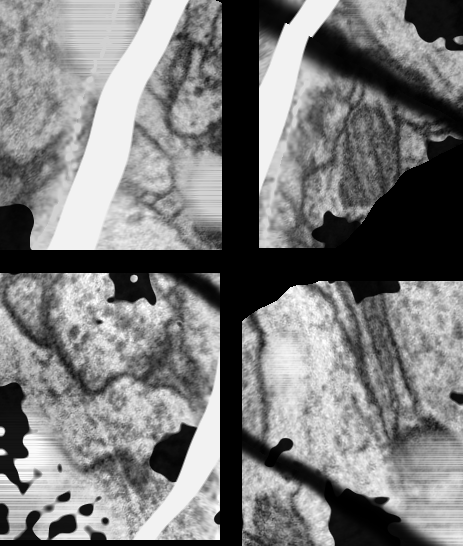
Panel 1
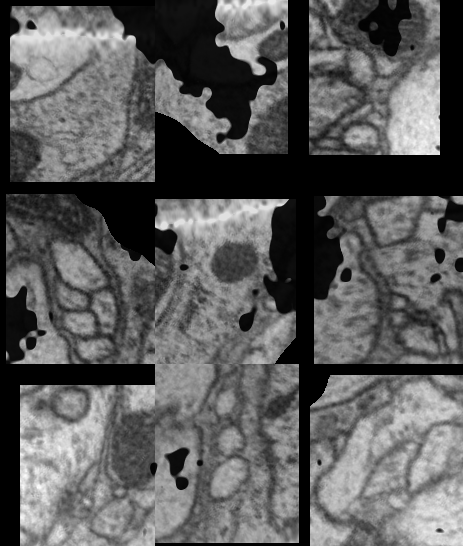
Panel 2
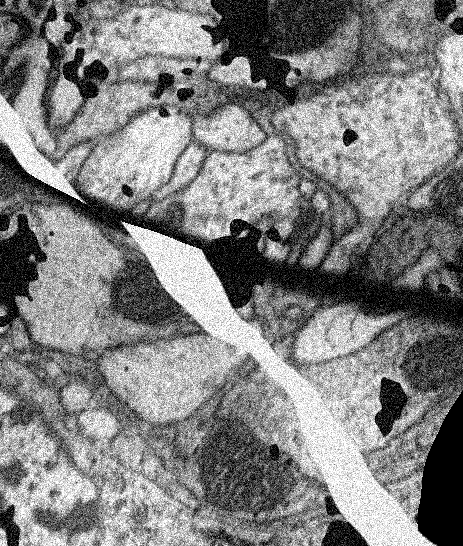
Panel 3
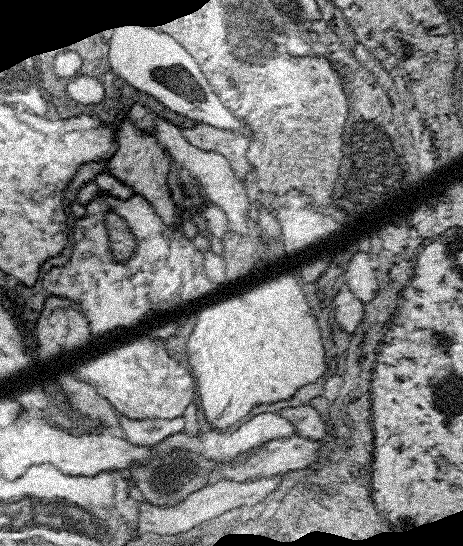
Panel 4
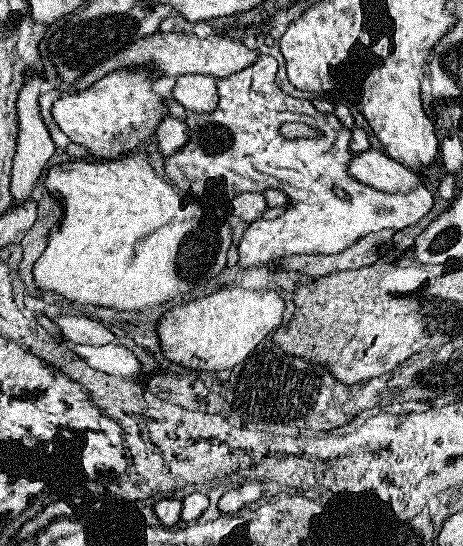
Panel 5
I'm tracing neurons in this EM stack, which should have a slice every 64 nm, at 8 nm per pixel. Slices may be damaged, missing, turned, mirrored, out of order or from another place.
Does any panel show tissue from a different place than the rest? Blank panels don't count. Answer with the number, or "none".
1

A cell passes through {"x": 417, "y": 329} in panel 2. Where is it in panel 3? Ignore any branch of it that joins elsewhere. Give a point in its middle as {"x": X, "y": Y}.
{"x": 312, "y": 256}

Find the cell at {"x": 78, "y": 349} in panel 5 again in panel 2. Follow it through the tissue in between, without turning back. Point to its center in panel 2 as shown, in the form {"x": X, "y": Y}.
{"x": 231, "y": 474}

